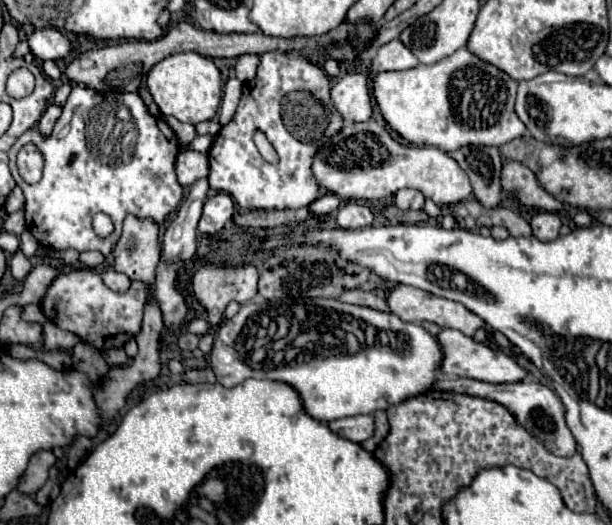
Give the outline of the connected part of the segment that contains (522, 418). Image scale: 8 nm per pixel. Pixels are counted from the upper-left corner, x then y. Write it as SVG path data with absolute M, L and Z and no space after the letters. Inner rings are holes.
M438 375L434 389L442 389L442 391L456 391L456 393L468 393L468 395L476 395L476 397L484 397L484 399L492 399L504 407L508 407L514 417L518 419L518 423L532 433L538 441L542 441L546 445L546 449L550 449L554 455L560 457L572 457L576 453L576 441L566 425L566 409L562 405L562 399L558 397L558 393L554 393L554 389L536 383L536 381L518 381L518 383L486 383L486 381L478 381L478 379L470 379L470 377L448 377L448 375Z

